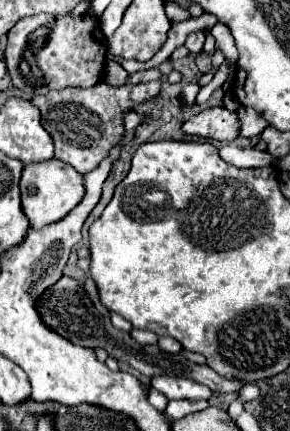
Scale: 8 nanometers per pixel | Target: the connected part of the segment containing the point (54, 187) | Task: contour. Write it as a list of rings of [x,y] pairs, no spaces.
[[[43,161],[41,165],[27,165],[21,177],[21,209],[27,215],[31,229],[41,229],[45,225],[61,221],[73,207],[81,203],[85,195],[83,175],[63,161]]]

